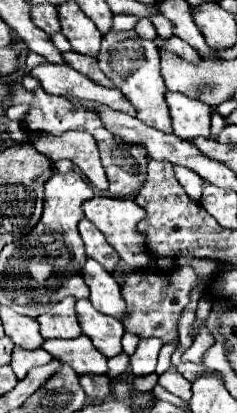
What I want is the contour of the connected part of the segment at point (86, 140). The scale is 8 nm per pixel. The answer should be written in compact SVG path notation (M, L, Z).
M71 130L59 136L39 134L33 146L45 156L51 156L53 162L59 158L69 158L73 164L77 164L77 168L89 178L89 182L95 188L107 190L109 184L107 184L107 176L99 160L99 150L97 150L95 140L89 136L89 132Z

